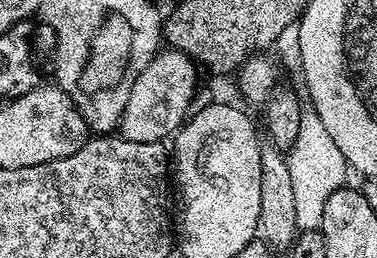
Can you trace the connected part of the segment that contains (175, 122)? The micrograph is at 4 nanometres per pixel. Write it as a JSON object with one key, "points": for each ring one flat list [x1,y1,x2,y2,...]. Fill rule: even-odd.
{"points":[[164,49,146,65,135,79,118,131,121,138,143,144,159,143,171,138,187,120,198,83,197,64,181,51]]}

